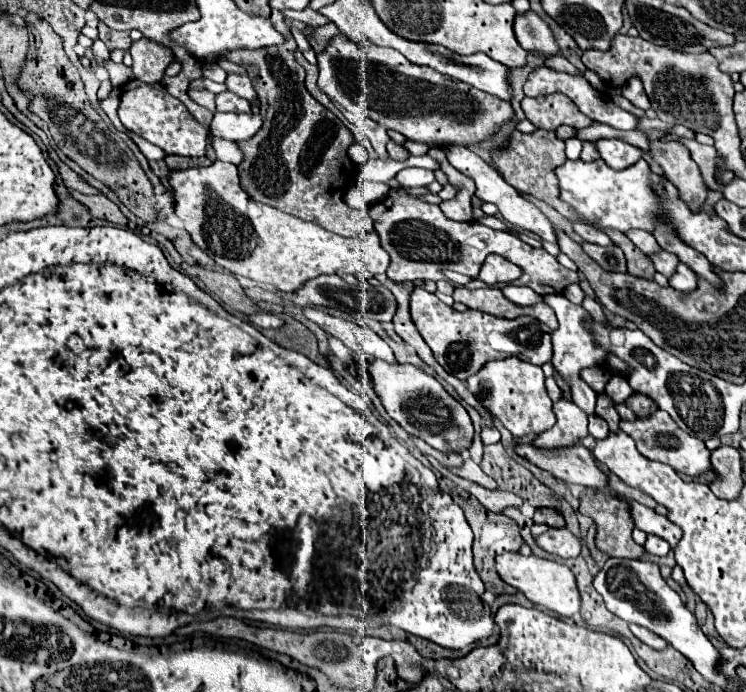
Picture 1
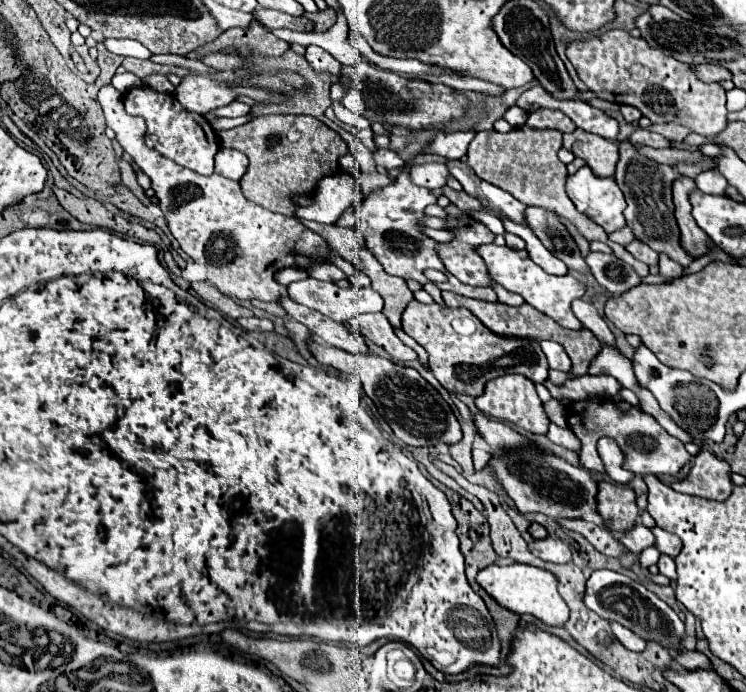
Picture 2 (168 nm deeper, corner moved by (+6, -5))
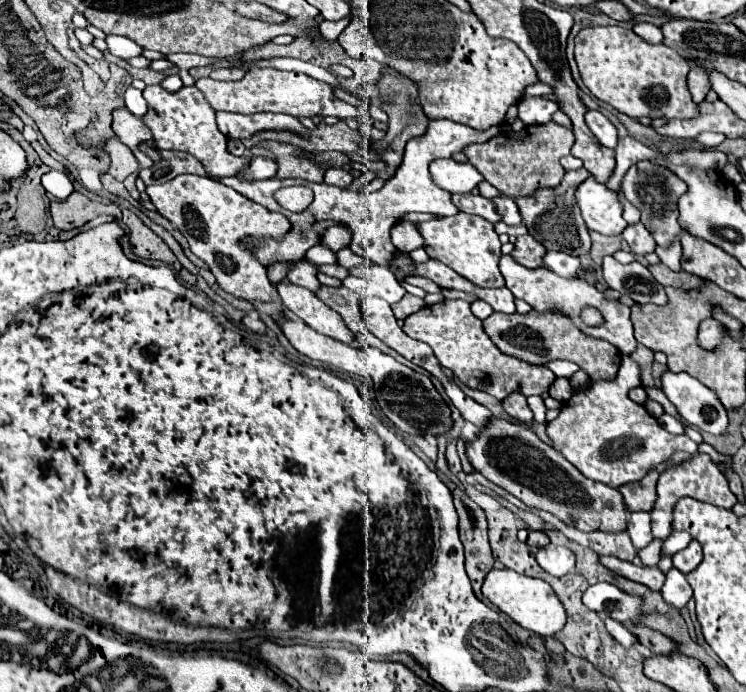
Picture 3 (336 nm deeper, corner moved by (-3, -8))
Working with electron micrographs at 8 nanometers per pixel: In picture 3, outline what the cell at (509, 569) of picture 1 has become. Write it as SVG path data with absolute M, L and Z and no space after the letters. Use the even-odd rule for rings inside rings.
M491 569L483 581L483 595L495 607L499 607L503 613L507 613L515 623L519 623L523 629L533 631L541 637L549 637L549 635L555 635L557 631L561 631L563 623L567 619L567 613L563 611L563 605L559 603L557 595L551 591L549 583L545 583L541 579L525 577L511 569Z

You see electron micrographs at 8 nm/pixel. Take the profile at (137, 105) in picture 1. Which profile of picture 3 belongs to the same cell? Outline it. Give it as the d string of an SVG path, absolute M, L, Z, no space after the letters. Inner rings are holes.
M153 85L143 91L143 97L149 103L149 113L143 117L143 121L153 131L159 149L187 151L195 155L203 167L207 167L207 173L211 177L231 177L247 169L247 157L243 159L227 153L227 139L223 139L223 133L219 129L215 129L215 111L197 87L181 87L179 91L169 93L161 85Z

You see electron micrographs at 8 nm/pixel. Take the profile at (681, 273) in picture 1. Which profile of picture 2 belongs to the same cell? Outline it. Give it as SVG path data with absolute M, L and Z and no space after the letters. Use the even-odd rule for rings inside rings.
M660 256L660 274L664 278L680 278L684 272L684 268L680 264L676 264L674 260L670 260L668 256Z

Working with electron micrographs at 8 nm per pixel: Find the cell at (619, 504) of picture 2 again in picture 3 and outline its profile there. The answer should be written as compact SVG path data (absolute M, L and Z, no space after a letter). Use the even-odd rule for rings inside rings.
M651 469L639 483L629 483L629 485L619 487L629 511L651 511L653 509L657 501L657 493L655 493L657 479L659 479L657 469Z

